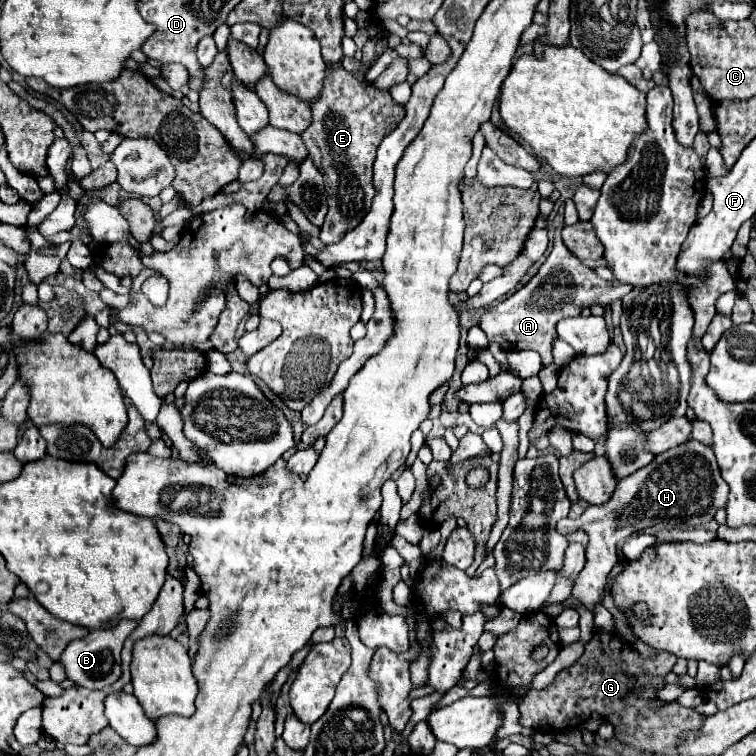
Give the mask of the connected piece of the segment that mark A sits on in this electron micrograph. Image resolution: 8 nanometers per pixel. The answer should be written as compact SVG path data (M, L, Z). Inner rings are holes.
M562 227L554 231L552 252L546 262L540 266L540 272L516 290L506 300L492 306L486 314L480 316L478 326L484 330L490 342L496 342L502 350L536 350L542 356L542 364L552 364L552 344L558 338L556 324L566 316L578 316L582 308L592 304L610 306L614 300L620 300L632 288L618 280L606 282L596 276L596 272L584 266L562 242Z

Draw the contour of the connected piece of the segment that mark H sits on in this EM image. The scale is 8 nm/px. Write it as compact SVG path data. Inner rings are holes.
M688 440L686 444L666 450L662 454L658 454L648 466L640 468L638 472L622 478L618 482L618 488L612 496L610 502L602 504L602 506L590 506L578 520L570 520L566 517L560 520L556 525L556 530L562 535L573 533L577 530L584 530L588 534L588 546L586 546L586 566L582 568L582 572L578 574L578 578L574 580L574 588L571 595L576 600L576 606L568 606L572 610L586 608L590 612L596 610L598 604L602 604L602 596L606 592L606 580L610 570L614 568L612 564L618 562L618 554L616 554L616 544L628 540L632 534L636 534L636 530L644 530L646 526L656 526L656 524L668 524L672 522L672 526L676 528L696 528L696 526L704 526L710 524L714 520L714 514L718 508L726 506L728 502L728 484L722 480L720 476L720 468L716 464L714 452L706 446L700 444L696 440Z

